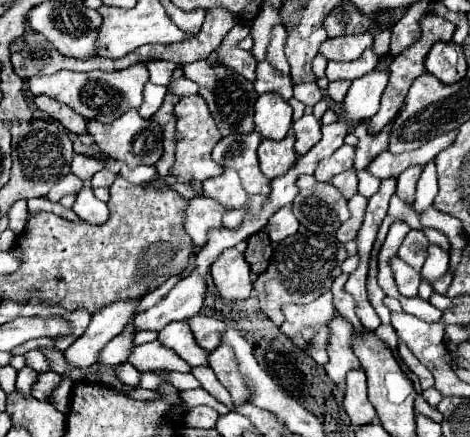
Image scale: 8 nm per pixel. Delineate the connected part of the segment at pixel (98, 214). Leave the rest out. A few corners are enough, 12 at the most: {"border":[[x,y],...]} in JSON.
{"border":[[85,189],[77,195],[73,211],[87,223],[105,223],[107,205]]}

